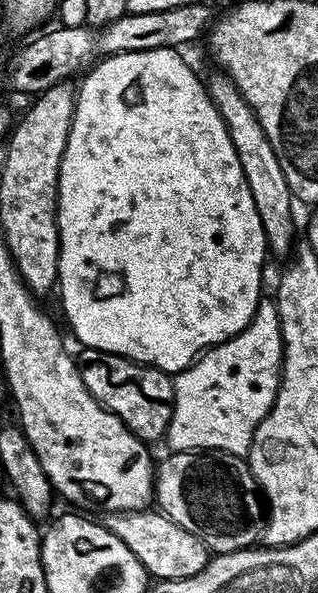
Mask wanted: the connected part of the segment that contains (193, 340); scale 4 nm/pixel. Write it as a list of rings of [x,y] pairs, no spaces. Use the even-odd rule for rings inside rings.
[[[175,48],[113,54],[96,61],[86,71],[88,74],[84,76],[83,83],[77,86],[75,115],[71,117],[71,131],[59,169],[57,203],[57,291],[63,297],[63,314],[76,340],[83,342],[79,344],[86,349],[120,354],[142,366],[156,366],[172,376],[188,370],[203,351],[237,336],[250,324],[261,301],[259,289],[263,286],[263,261],[269,258],[261,216],[257,216],[257,204],[253,204],[253,192],[249,192],[249,184],[245,184],[245,172],[241,172],[241,160],[237,160],[237,148],[233,148],[233,140],[229,140],[225,120],[221,120],[219,109],[213,104],[204,79],[199,79],[191,71],[190,64],[179,54],[182,53]]]

